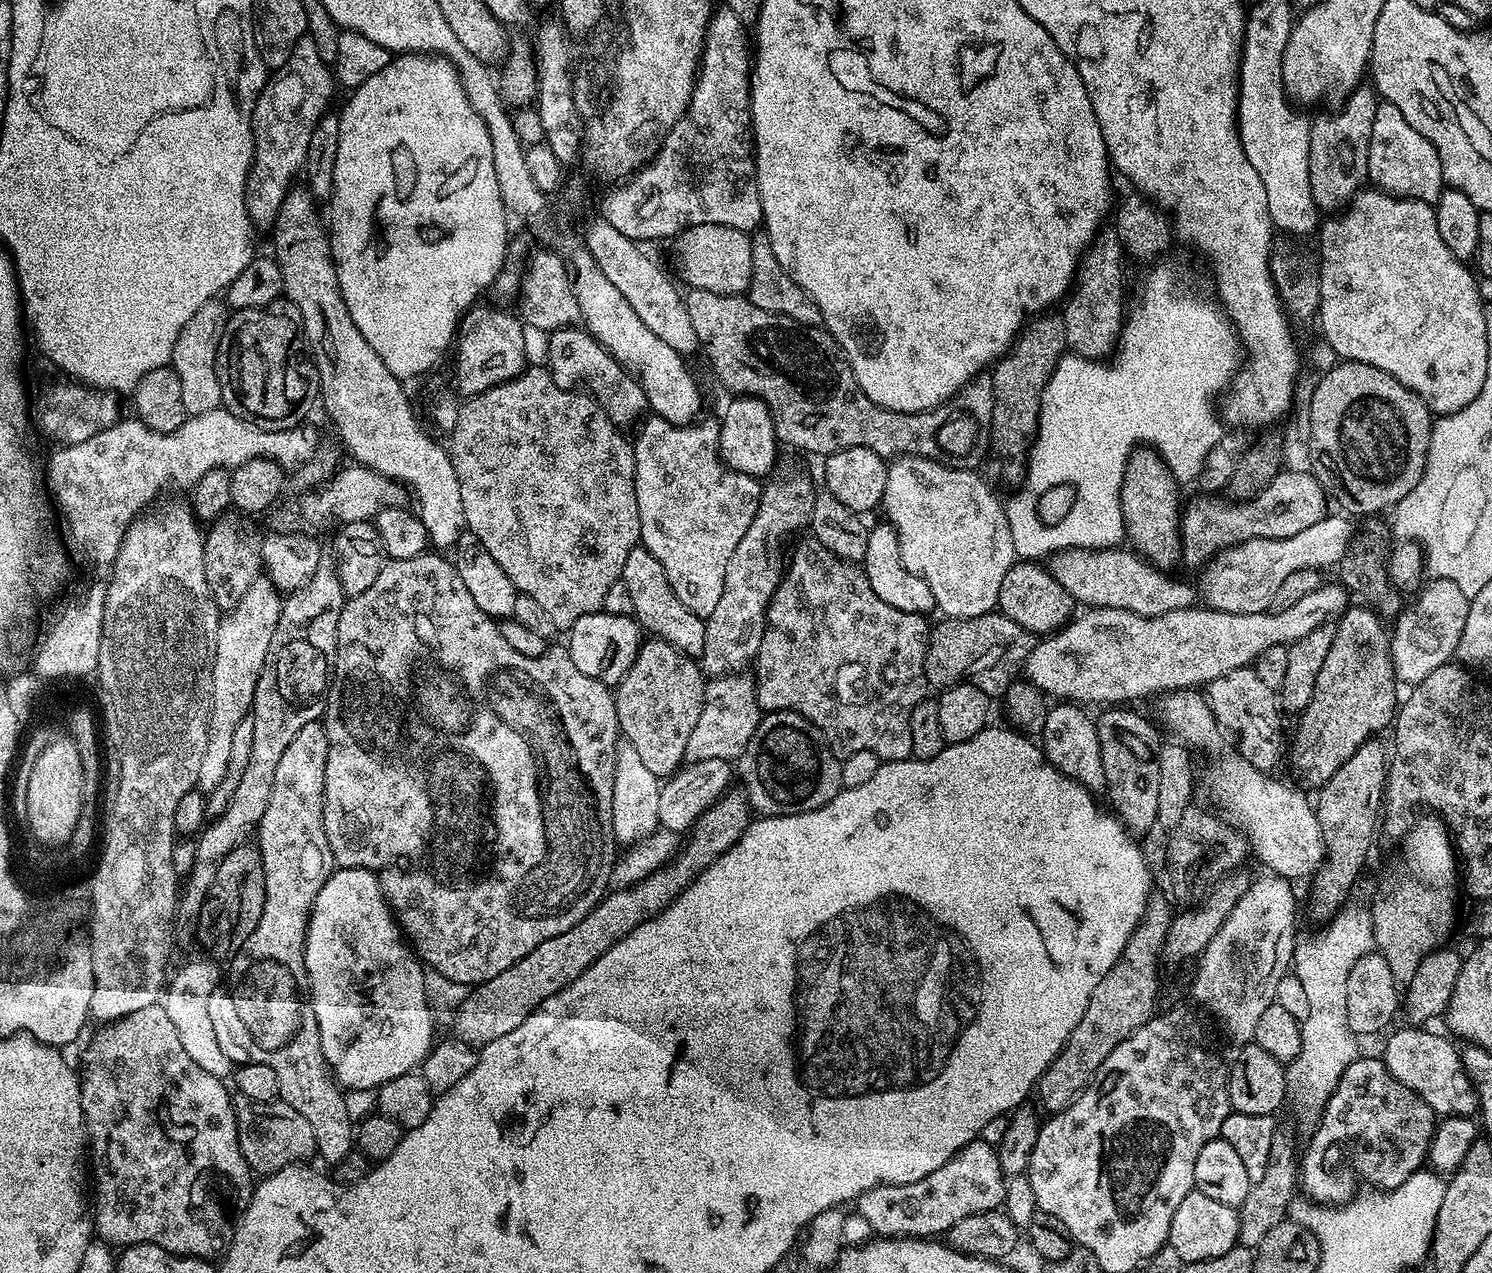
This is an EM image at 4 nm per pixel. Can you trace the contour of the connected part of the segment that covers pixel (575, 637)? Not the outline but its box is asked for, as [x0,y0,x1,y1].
[566,610,642,686]

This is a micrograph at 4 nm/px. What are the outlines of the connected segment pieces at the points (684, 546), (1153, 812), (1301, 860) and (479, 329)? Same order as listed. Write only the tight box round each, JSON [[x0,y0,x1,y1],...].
[[634,415,762,618],[1095,706,1162,834],[1208,751,1326,882],[454,306,528,397]]

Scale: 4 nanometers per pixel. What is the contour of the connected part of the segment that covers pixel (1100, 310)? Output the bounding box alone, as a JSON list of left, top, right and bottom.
[1062,227,1126,360]

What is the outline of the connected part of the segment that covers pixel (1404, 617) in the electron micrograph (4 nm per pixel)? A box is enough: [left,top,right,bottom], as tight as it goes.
[1390,579,1469,686]

